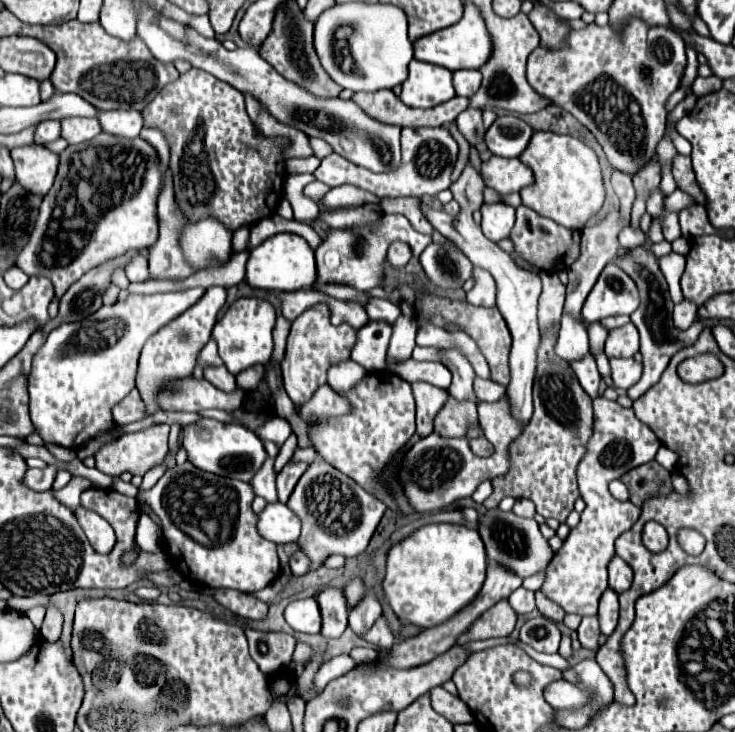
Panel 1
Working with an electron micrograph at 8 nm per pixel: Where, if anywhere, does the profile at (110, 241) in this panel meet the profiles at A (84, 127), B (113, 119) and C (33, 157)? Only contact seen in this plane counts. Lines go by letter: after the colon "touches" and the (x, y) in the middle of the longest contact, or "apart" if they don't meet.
A: touches (86, 140)
B: touches (120, 136)
C: touches (55, 176)

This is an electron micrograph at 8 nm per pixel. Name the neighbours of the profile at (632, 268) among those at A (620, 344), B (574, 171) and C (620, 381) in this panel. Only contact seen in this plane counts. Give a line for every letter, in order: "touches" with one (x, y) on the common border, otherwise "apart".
A: touches (638, 334)
B: apart
C: touches (639, 379)

